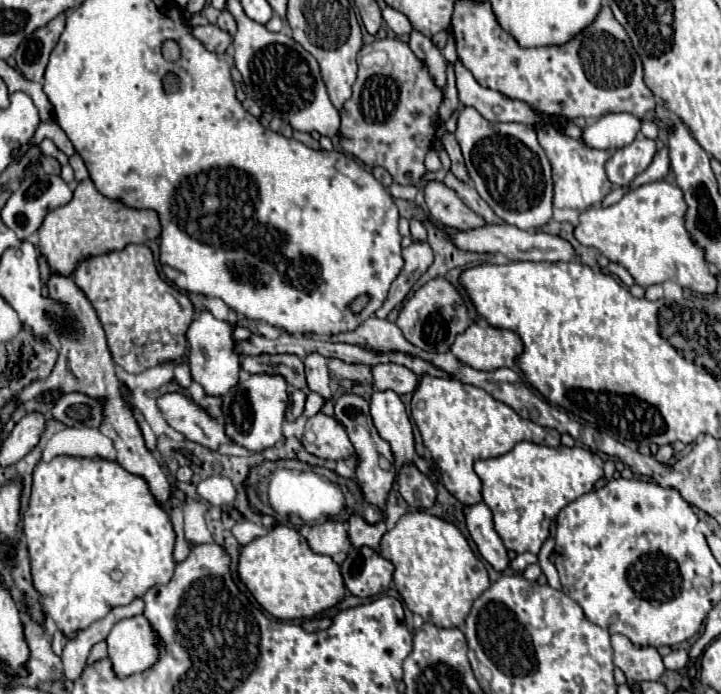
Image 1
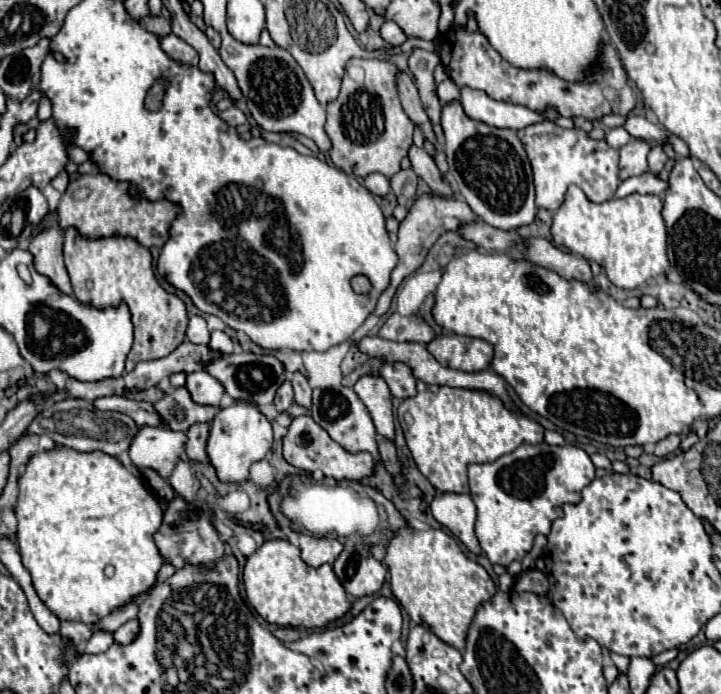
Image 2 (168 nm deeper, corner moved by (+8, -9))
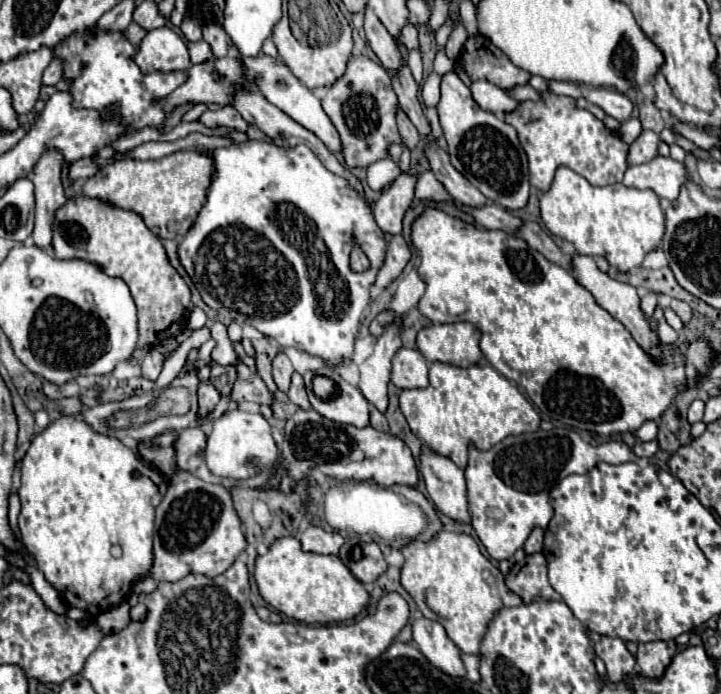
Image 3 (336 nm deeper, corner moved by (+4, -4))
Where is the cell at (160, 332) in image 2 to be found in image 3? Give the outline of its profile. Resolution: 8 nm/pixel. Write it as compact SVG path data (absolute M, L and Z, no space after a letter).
M73 198L55 214L53 252L59 260L87 260L99 266L107 276L121 278L137 304L139 312L139 342L137 350L147 352L159 344L163 332L185 328L191 308L191 292L185 280L173 270L159 238L143 224L135 212L113 208L101 200Z

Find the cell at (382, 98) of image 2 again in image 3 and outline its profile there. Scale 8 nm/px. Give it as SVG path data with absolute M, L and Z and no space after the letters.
M353 56L347 64L347 72L327 88L323 110L331 118L333 126L341 136L341 152L349 170L389 158L389 146L401 144L401 136L397 130L397 94L391 86L391 78L387 70L373 62L367 56Z

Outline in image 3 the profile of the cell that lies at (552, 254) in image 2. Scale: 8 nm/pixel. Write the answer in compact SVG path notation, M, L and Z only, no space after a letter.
M583 254L571 256L571 274L575 276L577 284L581 284L585 290L589 290L593 294L595 302L601 308L605 308L613 318L617 318L633 334L633 338L637 338L637 342L641 346L645 346L645 350L653 350L653 354L657 354L657 334L653 334L653 330L649 330L649 322L645 322L645 314L639 308L639 296L633 286L609 278L605 272L601 272L597 268L597 264L593 262L591 256L583 256Z

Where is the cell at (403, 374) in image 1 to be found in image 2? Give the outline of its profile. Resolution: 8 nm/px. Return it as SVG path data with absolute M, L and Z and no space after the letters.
M385 363L381 367L381 375L387 381L391 395L397 399L413 397L415 391L415 377L411 373L411 367L405 363Z

